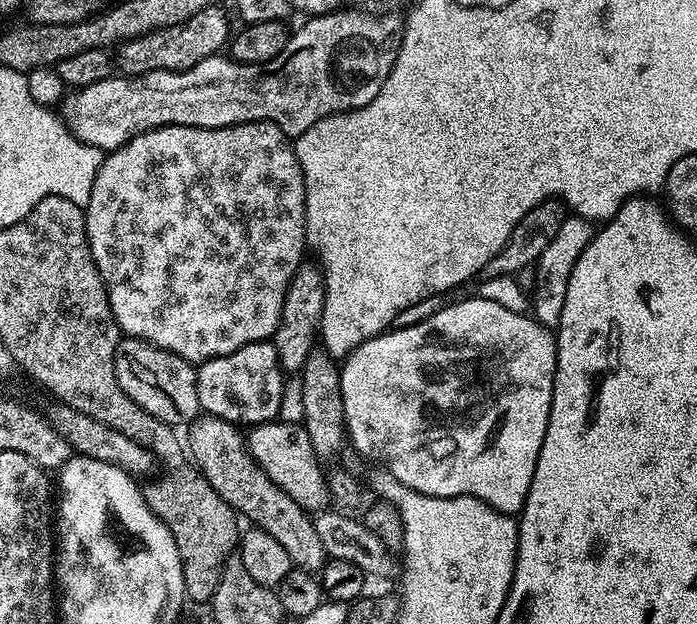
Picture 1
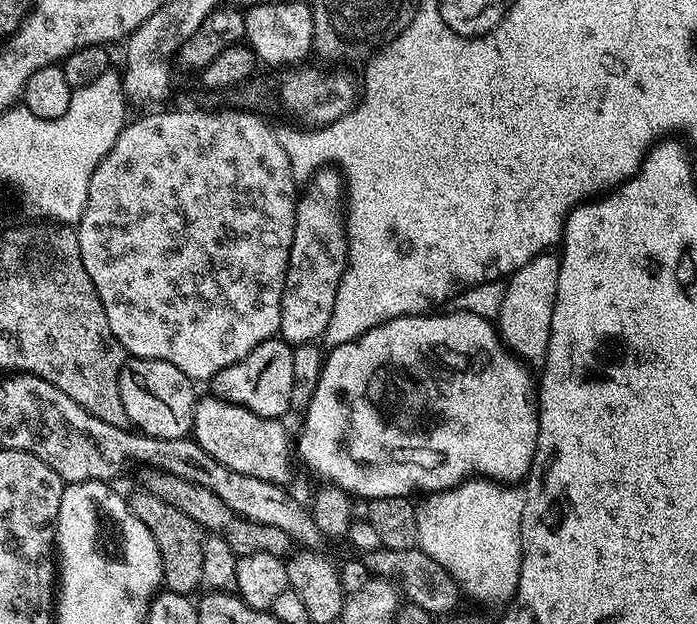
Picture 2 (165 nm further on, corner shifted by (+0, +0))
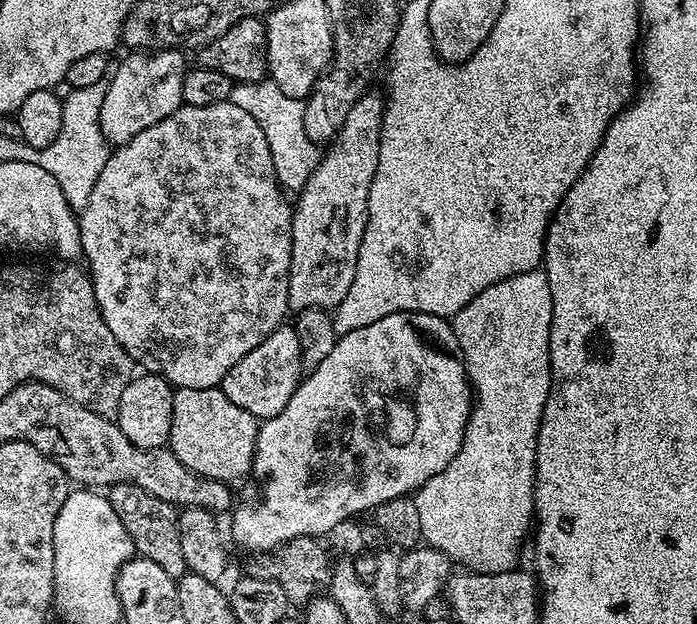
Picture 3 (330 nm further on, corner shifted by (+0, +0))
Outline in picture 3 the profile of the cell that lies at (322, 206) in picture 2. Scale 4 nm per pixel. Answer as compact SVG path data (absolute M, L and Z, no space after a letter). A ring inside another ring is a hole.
M376 90L365 92L358 102L354 102L350 114L346 114L346 122L342 126L339 135L336 136L334 143L321 155L320 163L303 189L298 192L300 201L295 201L292 214L292 253L290 254L290 270L288 271L288 307L293 313L310 310L311 308L323 308L325 310L334 310L346 298L346 290L350 290L350 282L354 282L354 270L358 266L358 250L362 246L362 234L366 230L368 221L368 195L370 194L370 182L374 182L374 170L378 170L378 146L382 138L382 122L384 121L385 97L376 93Z

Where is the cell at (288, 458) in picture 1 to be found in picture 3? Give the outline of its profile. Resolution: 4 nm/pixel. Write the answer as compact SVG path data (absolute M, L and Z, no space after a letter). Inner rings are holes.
M219 387L173 391L174 414L168 435L167 447L194 474L225 482L240 480L254 468L258 421L242 406L234 406Z

